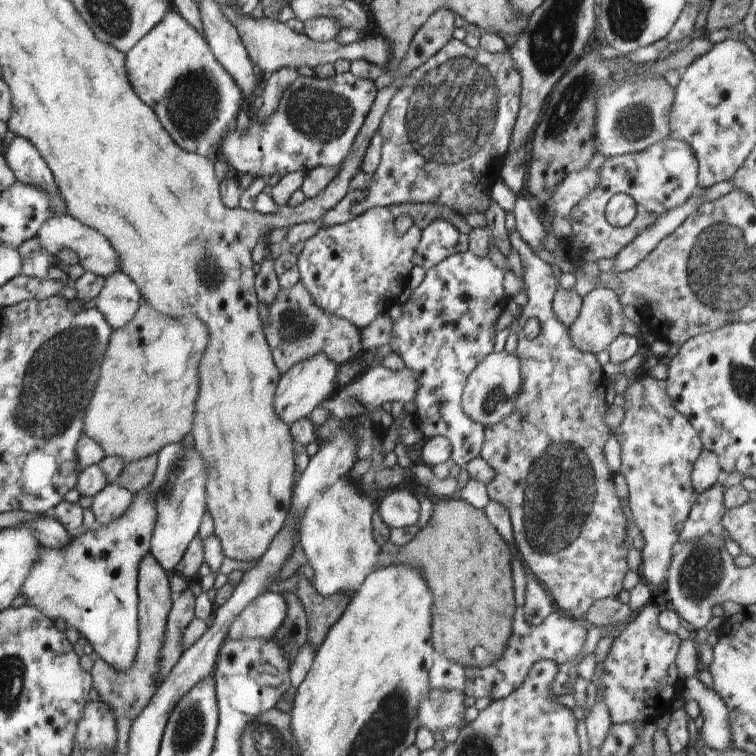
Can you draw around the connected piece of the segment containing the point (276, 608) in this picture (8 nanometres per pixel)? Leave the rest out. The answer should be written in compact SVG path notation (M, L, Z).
M265 592L254 597L227 630L227 638L272 639L288 614L288 603L280 593Z

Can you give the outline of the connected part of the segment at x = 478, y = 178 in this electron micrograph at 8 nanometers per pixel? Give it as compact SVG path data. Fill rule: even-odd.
M479 47L478 54L476 54L476 62L486 67L498 89L497 113L495 114L492 132L484 146L476 154L454 164L437 163L427 161L410 144L408 127L406 126L408 99L414 92L416 84L420 82L420 78L424 78L424 74L430 68L440 66L440 51L438 51L434 56L428 58L424 64L415 68L408 76L405 76L402 86L390 99L378 130L383 138L380 164L372 174L368 188L364 190L350 189L348 194L334 208L326 212L322 218L314 222L298 223L296 226L290 227L285 236L286 242L294 247L298 242L305 242L305 240L314 236L321 228L347 223L354 217L360 216L363 212L374 207L384 208L392 206L392 204L402 204L402 202L410 202L412 204L432 199L434 203L449 206L463 217L470 211L485 213L490 204L492 204L489 190L493 182L500 180L501 168L504 164L505 156L509 152L511 136L520 106L521 74L516 70L508 49L502 53L492 54Z

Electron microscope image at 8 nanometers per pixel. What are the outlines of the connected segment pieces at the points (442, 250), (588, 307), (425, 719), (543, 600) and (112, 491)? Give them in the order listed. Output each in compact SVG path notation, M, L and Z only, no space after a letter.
M437 219L423 229L413 263L428 270L456 252L460 231L449 221Z
M594 287L584 298L577 316L568 327L572 344L585 353L598 354L622 333L623 306L608 287Z
M430 689L417 708L419 728L444 732L447 728L464 726L464 694L450 689Z
M532 573L528 574L527 582L524 616L528 624L538 626L552 612L554 602L548 590Z
M118 482L108 483L92 500L92 514L96 524L105 525L122 516L131 505L134 494L122 488Z

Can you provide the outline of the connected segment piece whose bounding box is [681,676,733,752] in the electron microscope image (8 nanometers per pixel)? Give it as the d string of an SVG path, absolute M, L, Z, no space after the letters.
M696 676L684 679L681 697L696 700L704 719L700 734L706 746L718 752L732 746L728 707L714 689L706 687Z

